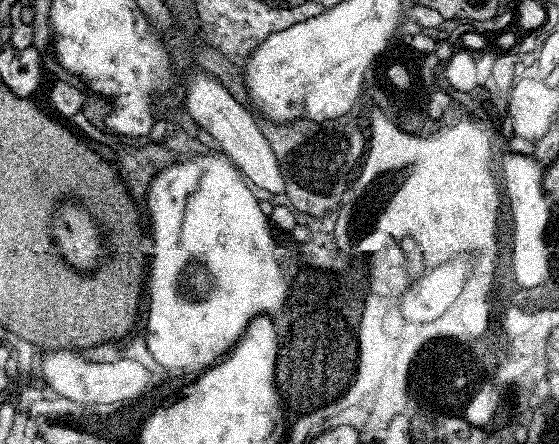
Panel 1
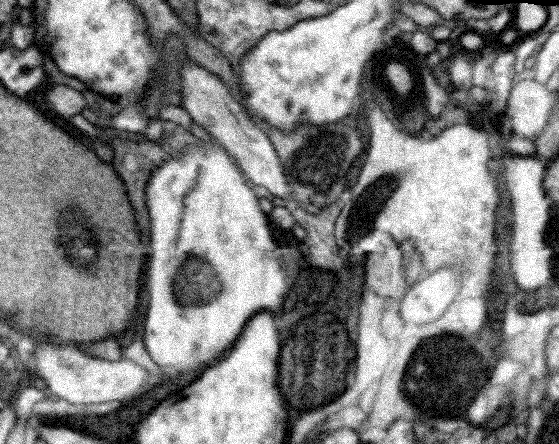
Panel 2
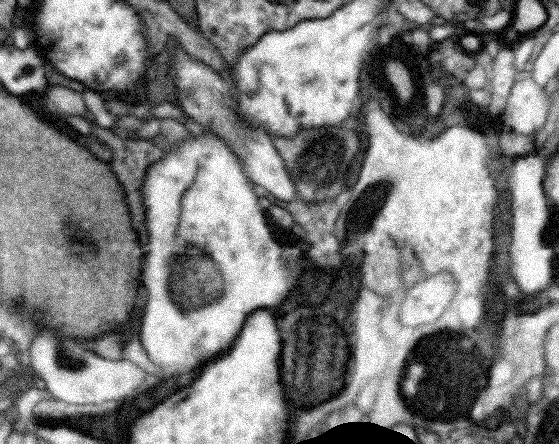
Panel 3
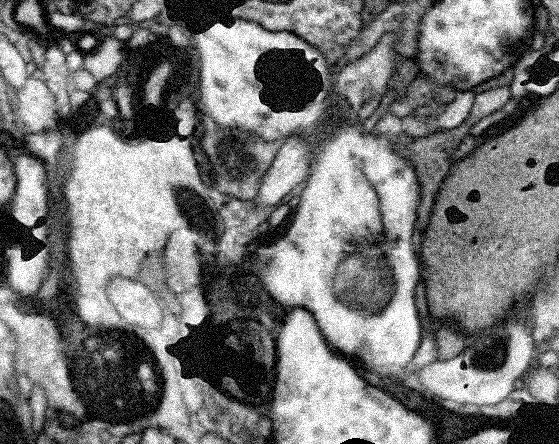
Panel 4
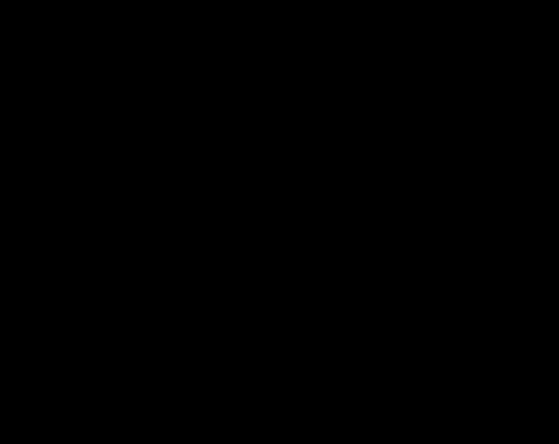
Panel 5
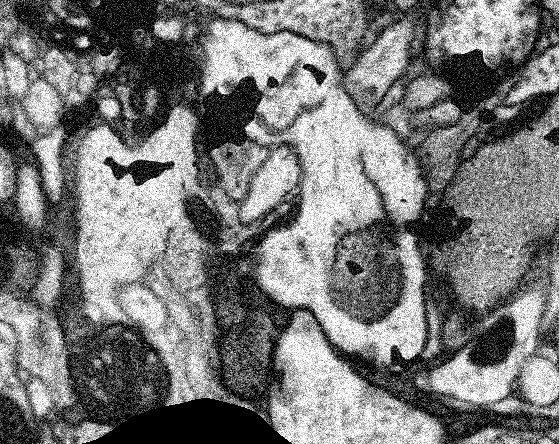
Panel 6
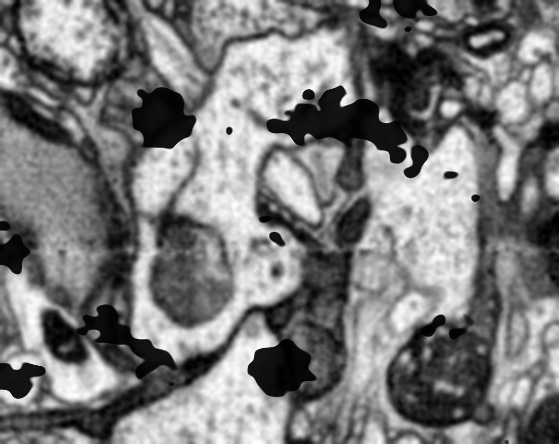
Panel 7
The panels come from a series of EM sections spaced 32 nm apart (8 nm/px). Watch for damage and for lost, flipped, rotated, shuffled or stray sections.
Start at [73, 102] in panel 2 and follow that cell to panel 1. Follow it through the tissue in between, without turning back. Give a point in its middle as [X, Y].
[68, 101]

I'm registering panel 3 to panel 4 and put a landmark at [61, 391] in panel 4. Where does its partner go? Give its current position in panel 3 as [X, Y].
[497, 391]

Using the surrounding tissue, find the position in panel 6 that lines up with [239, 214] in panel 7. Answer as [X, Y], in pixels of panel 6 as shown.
[319, 214]

